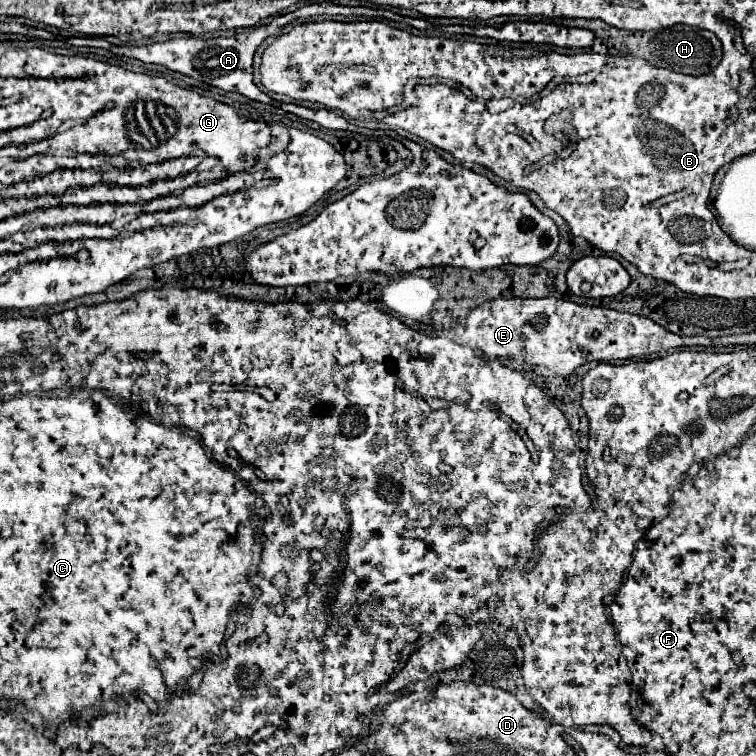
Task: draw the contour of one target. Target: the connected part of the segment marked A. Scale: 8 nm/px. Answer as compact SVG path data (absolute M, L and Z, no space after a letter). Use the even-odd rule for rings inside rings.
M320 2L320 4L308 4L308 6L302 6L293 11L292 14L279 15L274 17L272 24L268 26L260 26L260 28L248 28L240 34L234 34L230 38L210 38L210 40L202 40L202 38L194 38L194 36L188 36L188 38L172 38L172 40L166 40L166 42L156 42L156 44L150 44L150 46L114 46L102 37L95 36L72 36L66 38L65 41L72 46L76 47L94 47L103 48L109 50L113 54L130 56L130 58L136 58L140 62L146 64L160 64L168 70L174 70L174 72L180 72L180 74L186 74L186 76L192 76L204 84L210 84L210 86L216 86L216 88L222 88L222 90L234 90L234 92L240 92L242 96L250 98L250 100L256 100L256 102L264 102L264 104L274 104L272 98L268 98L252 80L252 58L254 58L254 52L256 48L268 38L268 36L274 36L280 28L284 28L286 24L294 22L294 20L307 19L313 16L319 15L344 15L344 16L361 16L373 19L382 19L387 21L396 21L407 24L410 27L416 29L425 28L425 20L423 18L410 18L399 17L399 14L382 8L369 8L365 6L342 6L338 4L332 4L332 2Z

